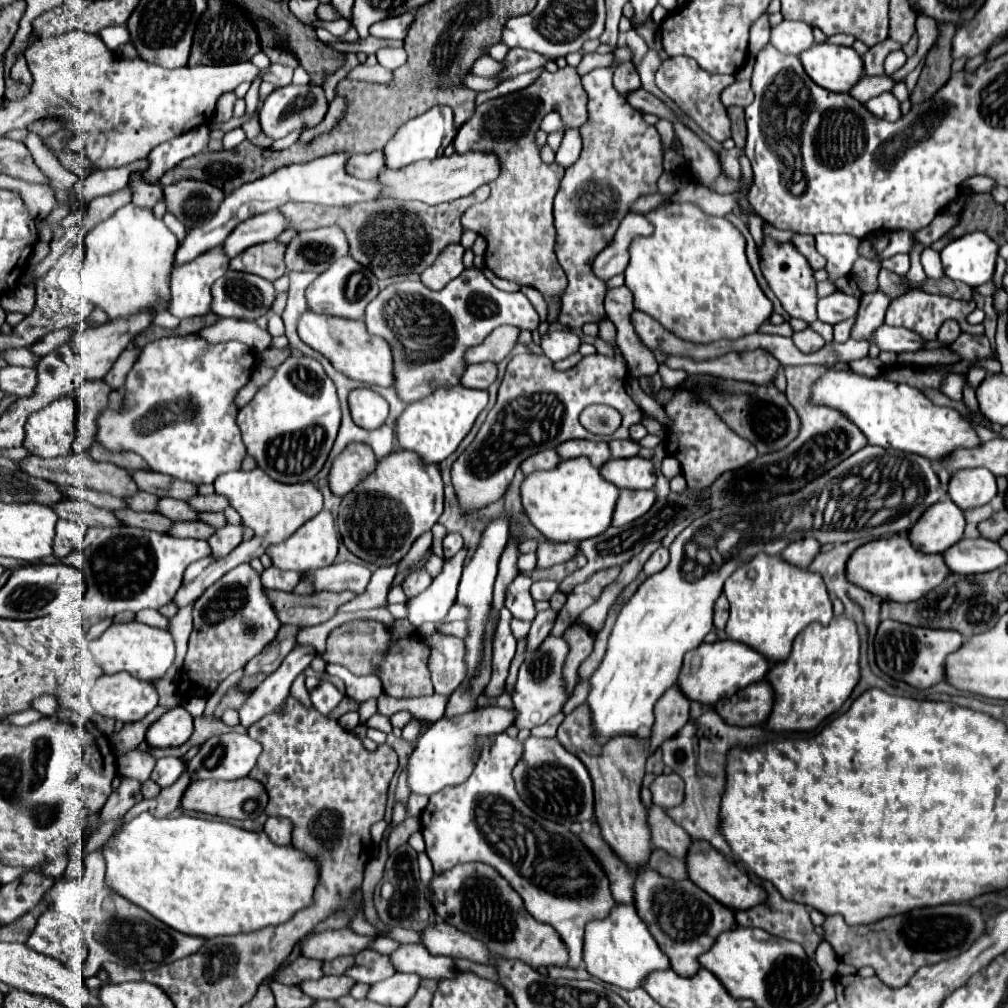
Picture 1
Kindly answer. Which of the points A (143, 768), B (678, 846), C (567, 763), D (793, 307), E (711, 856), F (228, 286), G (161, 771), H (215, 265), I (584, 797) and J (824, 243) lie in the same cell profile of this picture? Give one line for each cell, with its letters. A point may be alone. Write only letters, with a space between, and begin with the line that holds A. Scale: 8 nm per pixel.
A
B
C I
D
E
F
G
H
J

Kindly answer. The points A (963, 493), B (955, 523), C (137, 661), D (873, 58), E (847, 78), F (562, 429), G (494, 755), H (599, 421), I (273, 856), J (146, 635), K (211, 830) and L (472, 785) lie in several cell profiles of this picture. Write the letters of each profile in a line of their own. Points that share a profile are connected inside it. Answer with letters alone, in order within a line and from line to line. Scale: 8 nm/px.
A
B
C J
D
E
F
G L
H
I K

